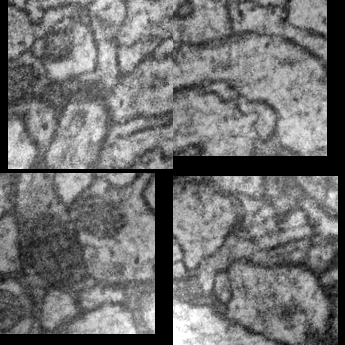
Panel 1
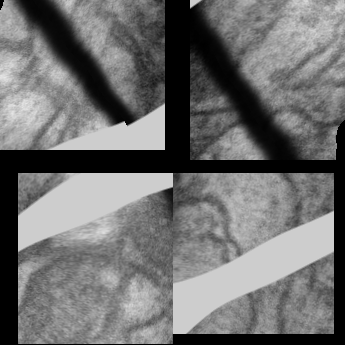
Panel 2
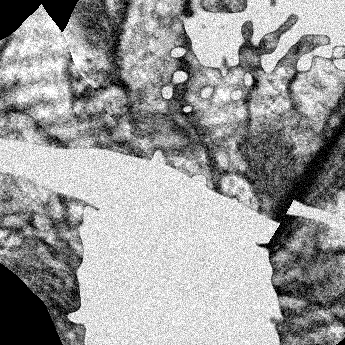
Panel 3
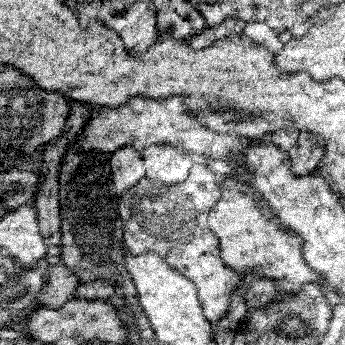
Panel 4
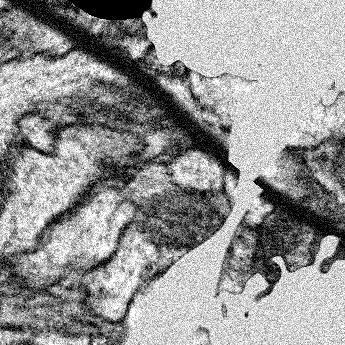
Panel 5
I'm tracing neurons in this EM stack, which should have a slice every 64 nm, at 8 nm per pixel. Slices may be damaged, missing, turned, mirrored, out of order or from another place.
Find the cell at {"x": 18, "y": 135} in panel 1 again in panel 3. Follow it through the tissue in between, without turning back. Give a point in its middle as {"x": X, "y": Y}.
{"x": 287, "y": 337}

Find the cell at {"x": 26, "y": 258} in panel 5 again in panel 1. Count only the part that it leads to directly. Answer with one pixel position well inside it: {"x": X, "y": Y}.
{"x": 195, "y": 214}

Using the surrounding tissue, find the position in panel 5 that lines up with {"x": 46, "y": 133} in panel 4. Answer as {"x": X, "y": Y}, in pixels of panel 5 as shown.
{"x": 329, "y": 182}

